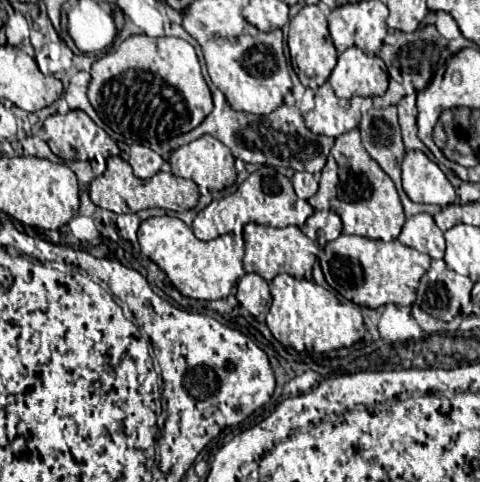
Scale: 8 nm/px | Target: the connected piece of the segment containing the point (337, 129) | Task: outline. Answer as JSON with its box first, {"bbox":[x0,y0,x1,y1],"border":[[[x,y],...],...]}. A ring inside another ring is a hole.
{"bbox":[305,82,363,138],"border":[[[325,82],[323,86],[319,86],[315,90],[315,108],[305,114],[305,124],[307,124],[307,128],[313,134],[323,134],[323,136],[337,138],[337,136],[341,136],[341,134],[345,134],[345,132],[349,132],[349,130],[353,130],[353,128],[359,126],[359,120],[361,120],[361,112],[359,112],[361,102],[363,102],[361,96],[355,96],[355,98],[349,98],[349,100],[337,98],[335,92],[333,92],[333,88],[331,88],[331,84]]]}

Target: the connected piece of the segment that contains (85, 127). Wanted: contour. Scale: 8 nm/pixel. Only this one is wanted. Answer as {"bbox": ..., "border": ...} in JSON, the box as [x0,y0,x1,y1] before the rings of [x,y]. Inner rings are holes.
{"bbox":[42,110,120,160],"border":[[[71,110],[67,114],[53,114],[43,124],[42,138],[47,142],[51,151],[63,160],[93,160],[97,154],[105,158],[120,154],[116,141],[109,138],[109,134],[100,128],[83,112],[83,110]]]}

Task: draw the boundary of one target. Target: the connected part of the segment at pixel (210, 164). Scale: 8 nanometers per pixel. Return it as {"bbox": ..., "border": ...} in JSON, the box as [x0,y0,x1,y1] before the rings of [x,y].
{"bbox":[169,134,237,192],"border":[[[205,134],[205,136],[197,138],[197,140],[193,140],[193,142],[181,146],[181,148],[177,148],[177,150],[171,154],[171,158],[169,158],[171,172],[173,172],[175,176],[189,178],[189,180],[193,180],[199,188],[207,188],[207,190],[211,190],[211,192],[213,192],[213,190],[225,190],[225,188],[229,188],[229,186],[235,182],[237,170],[235,170],[233,162],[235,162],[235,158],[233,158],[231,150],[229,150],[225,144],[221,144],[217,138],[209,136],[209,134]]]}

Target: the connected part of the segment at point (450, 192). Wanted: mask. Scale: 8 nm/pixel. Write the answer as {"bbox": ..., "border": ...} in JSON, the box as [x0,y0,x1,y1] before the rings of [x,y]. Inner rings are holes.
{"bbox":[401,150,457,204],"border":[[[409,150],[401,162],[403,190],[413,202],[421,204],[451,204],[457,194],[441,168],[431,162],[421,150]]]}

